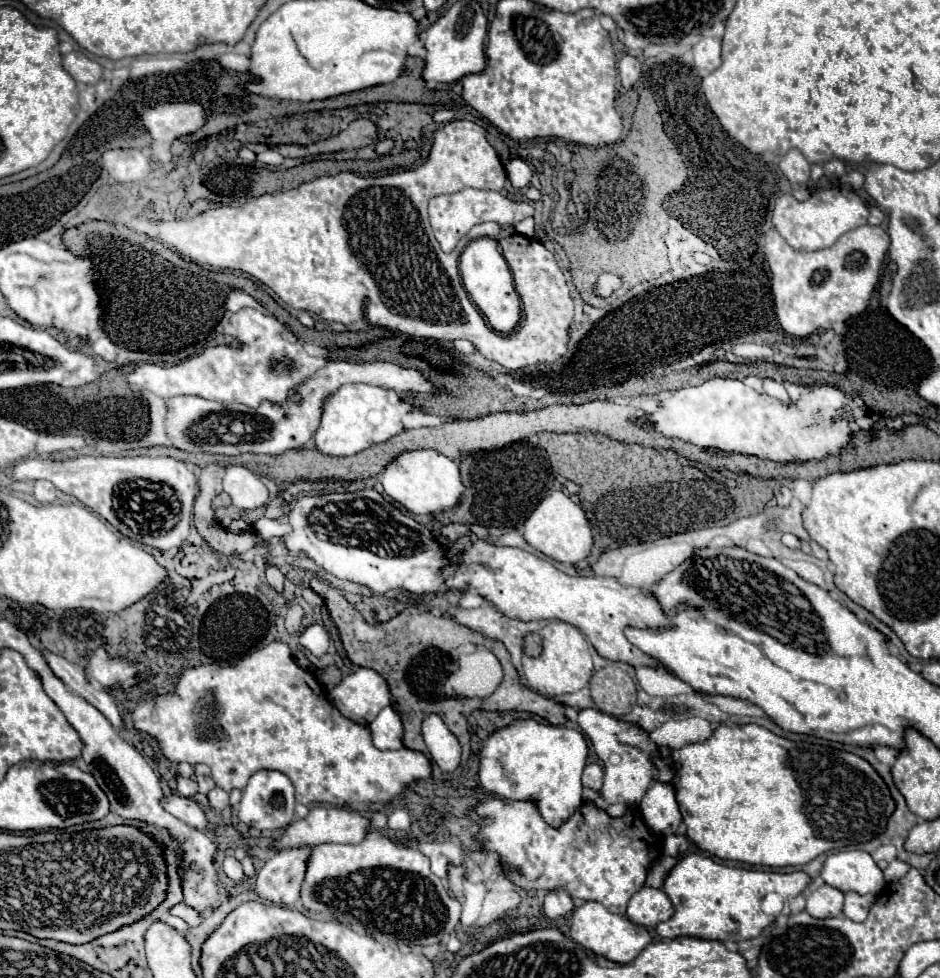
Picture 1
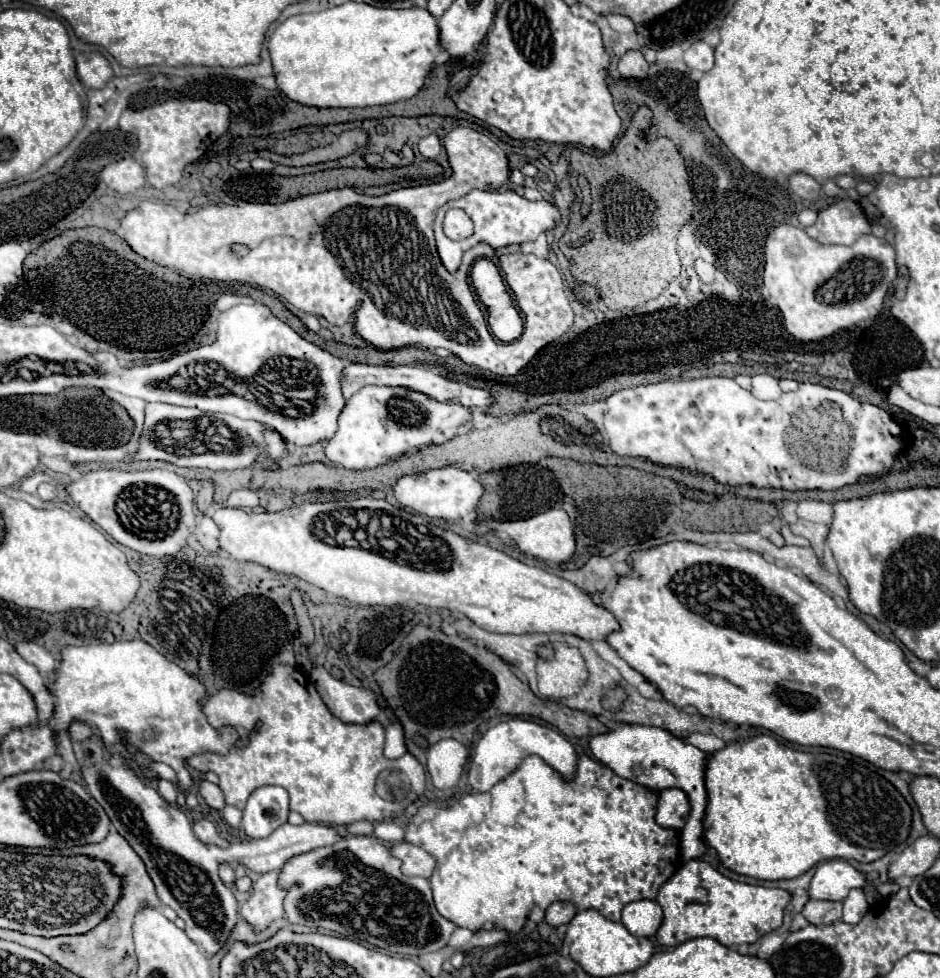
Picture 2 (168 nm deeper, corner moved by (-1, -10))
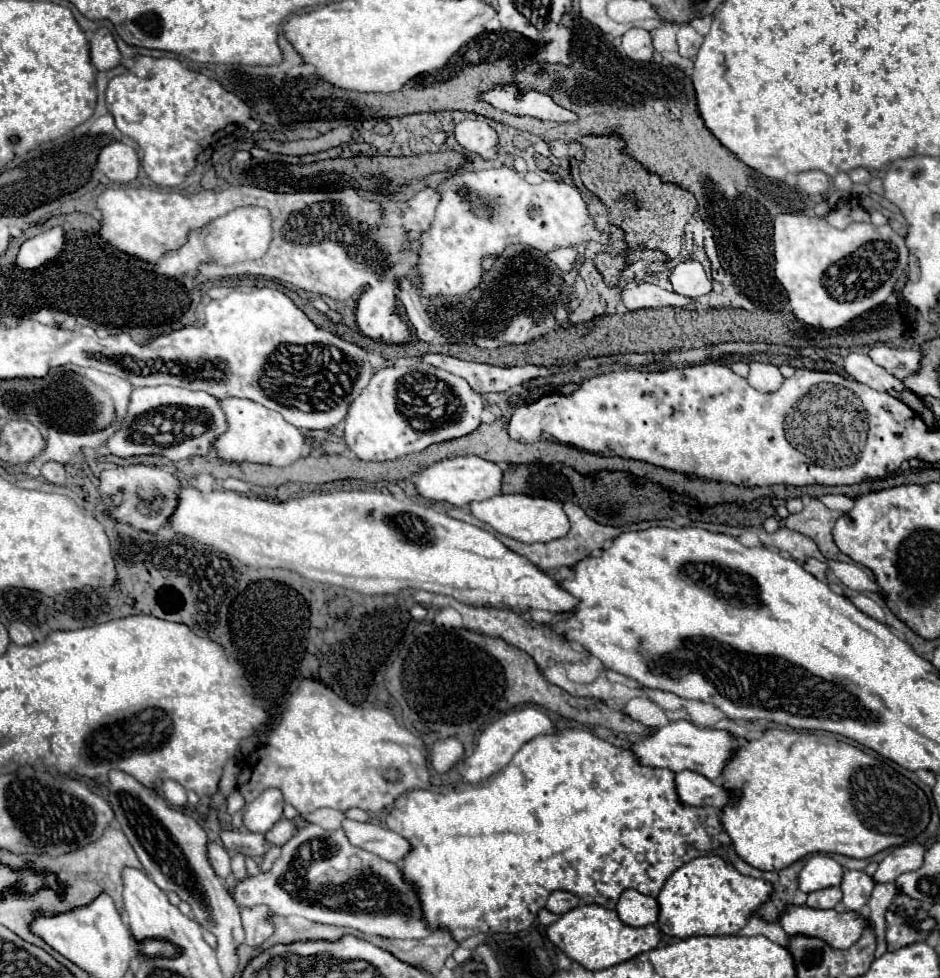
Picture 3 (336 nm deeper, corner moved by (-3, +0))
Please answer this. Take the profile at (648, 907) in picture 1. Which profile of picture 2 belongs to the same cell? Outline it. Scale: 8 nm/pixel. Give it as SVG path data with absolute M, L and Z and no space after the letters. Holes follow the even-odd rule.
M637 900L623 908L621 924L625 924L625 928L637 938L651 938L659 930L661 920L663 910L655 900Z

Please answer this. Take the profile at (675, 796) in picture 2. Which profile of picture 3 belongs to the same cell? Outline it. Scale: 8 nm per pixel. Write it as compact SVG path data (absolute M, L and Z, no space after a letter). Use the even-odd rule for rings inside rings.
M683 770L675 776L675 788L677 788L679 802L683 806L723 808L731 800L731 794L727 790L723 790L721 786L713 784L711 780L691 770Z

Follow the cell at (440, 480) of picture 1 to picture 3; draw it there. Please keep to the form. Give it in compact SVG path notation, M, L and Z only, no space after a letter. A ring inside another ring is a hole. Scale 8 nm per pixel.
M457 456L447 458L441 462L435 462L427 468L423 468L415 478L413 484L417 492L433 502L447 502L451 506L465 506L475 500L487 500L495 494L499 494L501 486L501 468L495 462L487 462L479 456Z

